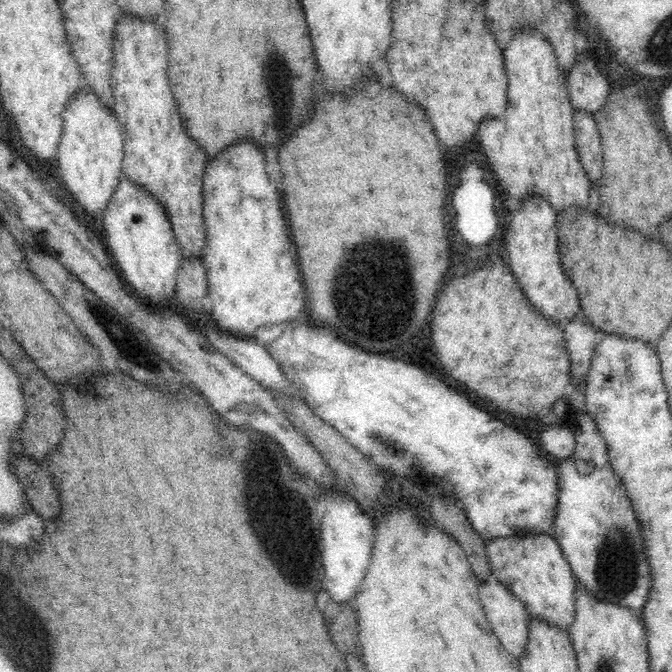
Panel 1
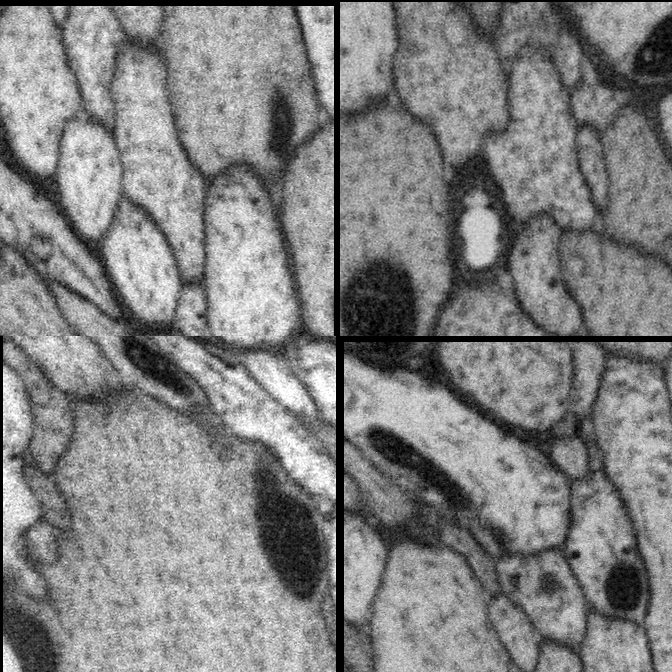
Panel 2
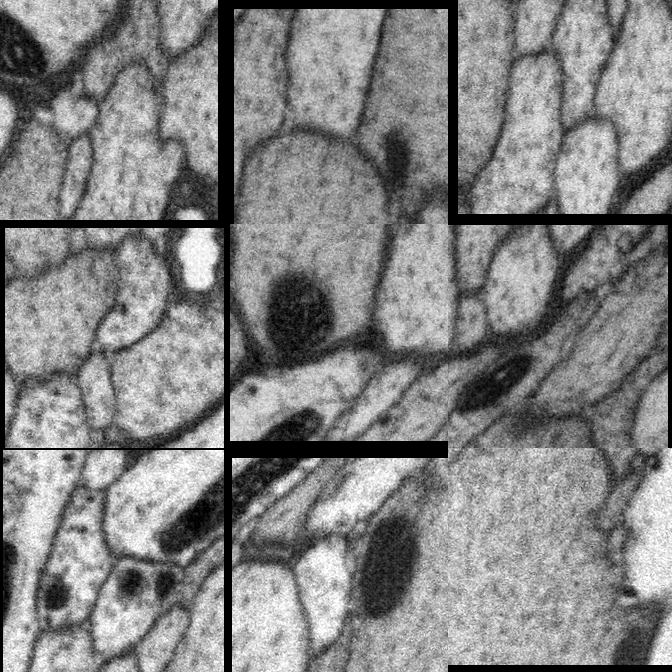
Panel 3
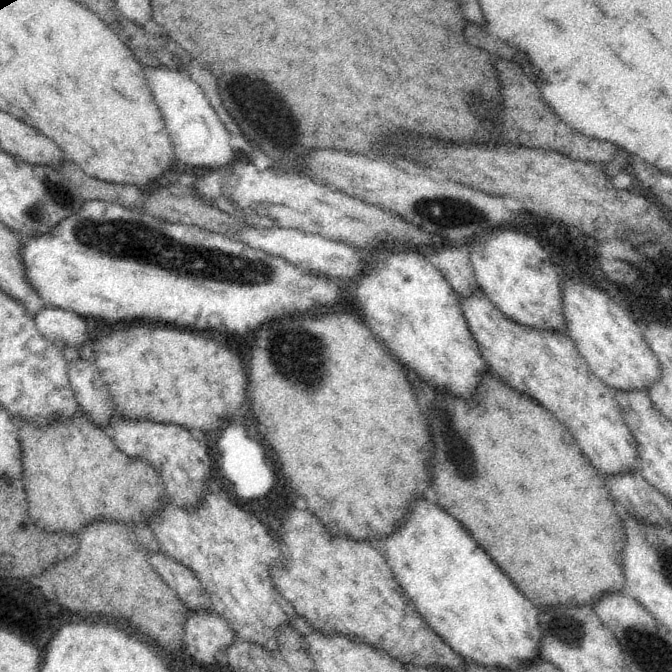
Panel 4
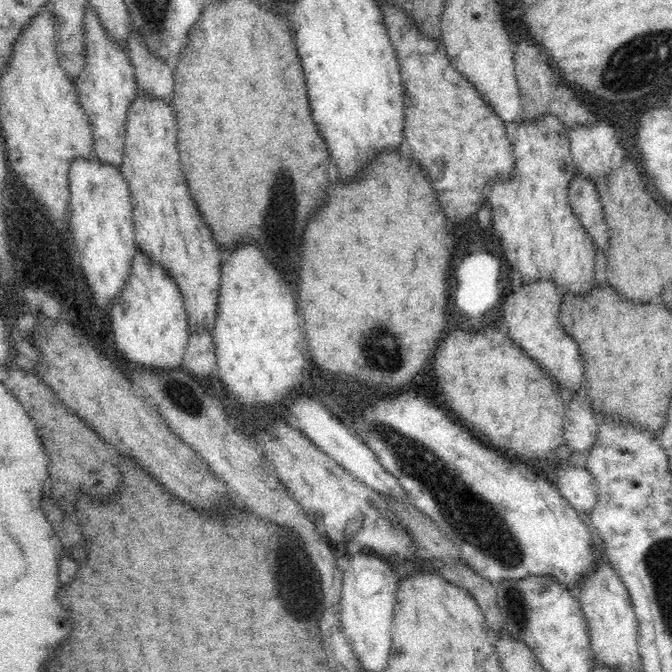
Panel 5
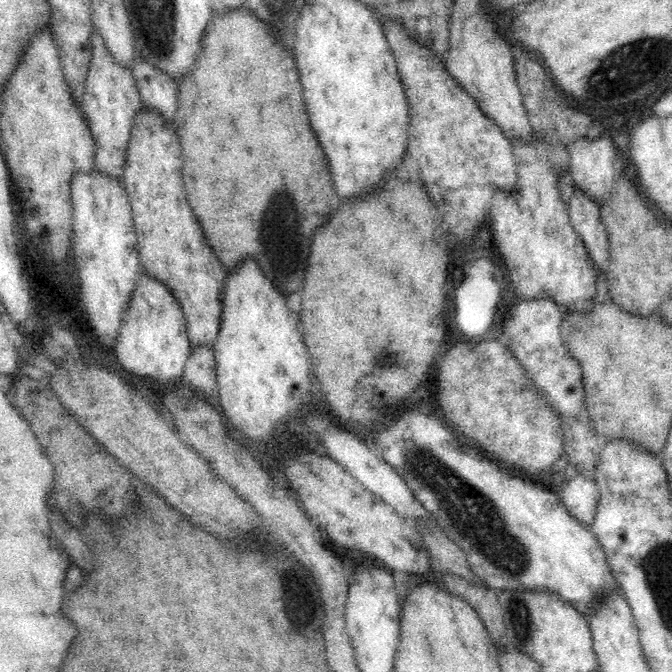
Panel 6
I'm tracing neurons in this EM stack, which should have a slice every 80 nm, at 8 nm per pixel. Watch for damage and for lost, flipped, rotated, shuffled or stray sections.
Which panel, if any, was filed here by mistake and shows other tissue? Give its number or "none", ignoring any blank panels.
none

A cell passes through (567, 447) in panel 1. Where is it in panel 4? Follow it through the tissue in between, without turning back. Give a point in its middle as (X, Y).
(64, 327)

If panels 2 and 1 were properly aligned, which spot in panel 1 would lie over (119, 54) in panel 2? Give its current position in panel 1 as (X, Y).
(121, 48)

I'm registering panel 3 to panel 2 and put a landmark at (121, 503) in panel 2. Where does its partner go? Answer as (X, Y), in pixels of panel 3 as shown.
(552, 496)

